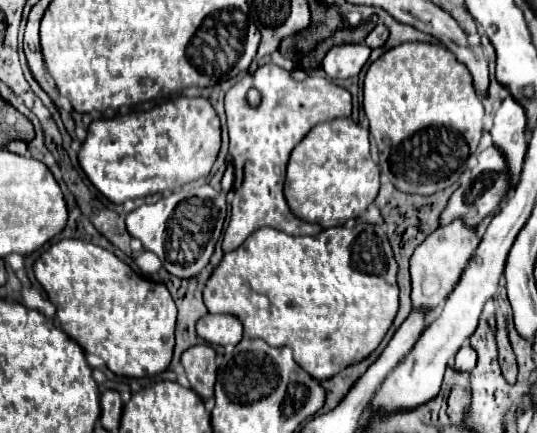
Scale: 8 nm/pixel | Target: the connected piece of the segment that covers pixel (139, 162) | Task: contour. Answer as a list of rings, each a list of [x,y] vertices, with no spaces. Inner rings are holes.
[[[175,97],[149,111],[135,111],[127,115],[101,117],[89,125],[89,135],[79,151],[79,165],[87,179],[111,201],[125,203],[127,199],[164,193],[169,197],[181,189],[201,187],[209,175],[221,147],[221,127],[213,105],[205,97]]]

